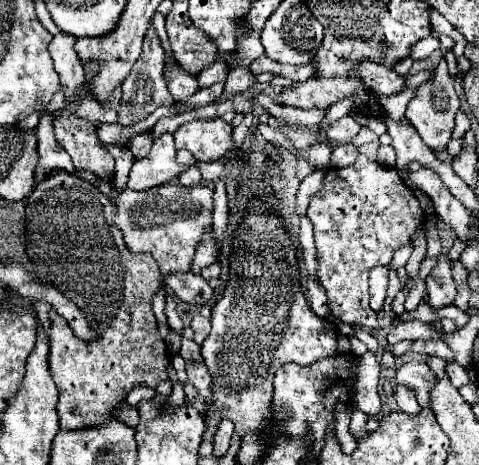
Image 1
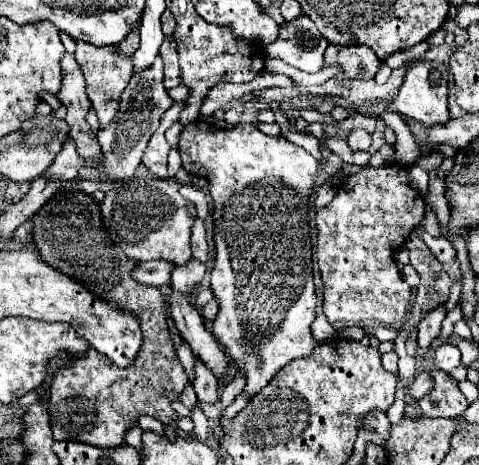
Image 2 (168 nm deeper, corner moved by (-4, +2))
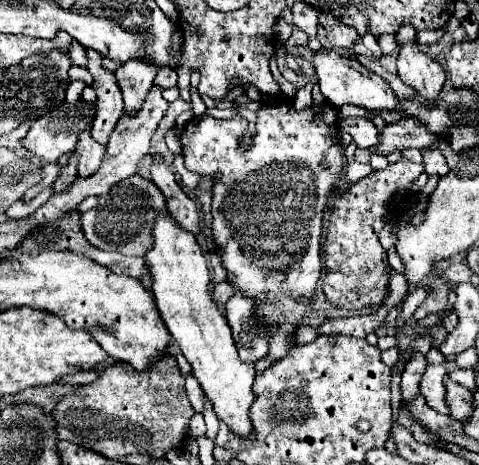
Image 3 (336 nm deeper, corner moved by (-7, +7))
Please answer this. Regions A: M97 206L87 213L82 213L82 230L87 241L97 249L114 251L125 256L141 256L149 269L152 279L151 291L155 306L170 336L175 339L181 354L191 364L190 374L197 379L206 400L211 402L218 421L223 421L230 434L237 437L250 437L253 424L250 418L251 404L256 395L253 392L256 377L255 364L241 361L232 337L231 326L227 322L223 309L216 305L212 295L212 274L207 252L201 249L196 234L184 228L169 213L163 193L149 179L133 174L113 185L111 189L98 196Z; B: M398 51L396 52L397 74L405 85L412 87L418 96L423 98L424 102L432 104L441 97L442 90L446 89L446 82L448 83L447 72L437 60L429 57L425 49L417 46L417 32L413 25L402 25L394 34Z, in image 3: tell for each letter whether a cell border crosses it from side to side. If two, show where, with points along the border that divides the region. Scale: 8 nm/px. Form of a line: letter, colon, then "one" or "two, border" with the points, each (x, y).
A: two, border (170, 216), (160, 211), (155, 214), (150, 229), (151, 248), (144, 256)
B: one

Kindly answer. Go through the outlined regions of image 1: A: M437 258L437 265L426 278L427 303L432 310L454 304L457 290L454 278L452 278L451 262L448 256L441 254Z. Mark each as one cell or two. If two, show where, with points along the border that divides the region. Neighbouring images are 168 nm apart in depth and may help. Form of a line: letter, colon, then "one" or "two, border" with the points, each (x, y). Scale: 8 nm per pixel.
A: one

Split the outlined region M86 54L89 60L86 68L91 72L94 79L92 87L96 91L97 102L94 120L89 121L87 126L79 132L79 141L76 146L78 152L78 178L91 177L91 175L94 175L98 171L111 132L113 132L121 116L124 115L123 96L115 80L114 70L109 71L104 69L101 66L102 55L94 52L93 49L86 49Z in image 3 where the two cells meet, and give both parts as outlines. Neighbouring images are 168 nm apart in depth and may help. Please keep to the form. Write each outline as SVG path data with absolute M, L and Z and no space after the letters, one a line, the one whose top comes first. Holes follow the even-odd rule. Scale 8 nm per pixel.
M86 49L88 66L86 67L94 79L93 89L96 91L96 114L92 120L91 138L106 148L111 132L124 115L124 101L121 89L115 80L114 70L106 70L101 66L102 55L93 49Z
M92 122L79 132L79 141L76 150L78 152L78 178L87 178L98 171L102 162L105 148L91 138Z

